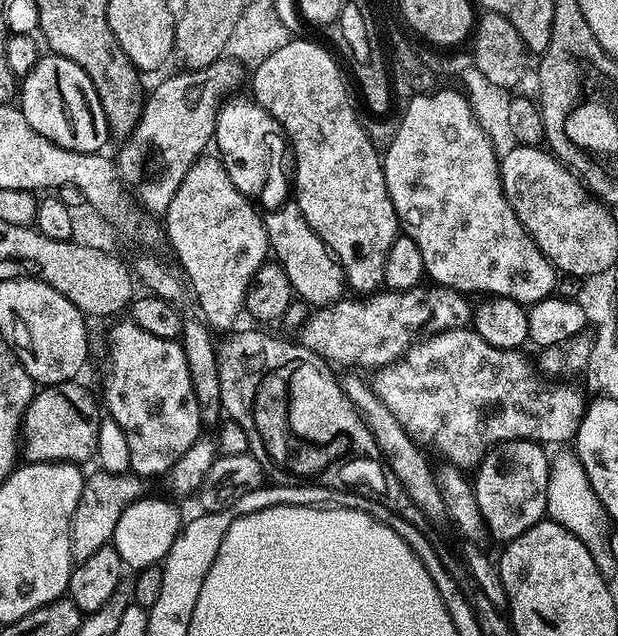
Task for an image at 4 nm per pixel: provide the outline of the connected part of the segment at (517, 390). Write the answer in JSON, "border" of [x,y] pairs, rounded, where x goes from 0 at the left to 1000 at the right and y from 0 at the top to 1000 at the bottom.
{"border":[[[761,514],[730,516],[723,522],[706,522],[702,528],[693,528],[680,533],[665,542],[650,560],[638,571],[623,572],[618,579],[605,586],[607,601],[604,599],[604,612],[610,626],[617,629],[629,642],[642,664],[657,676],[660,684],[672,692],[680,701],[699,698],[714,715],[718,717],[725,731],[735,733],[744,739],[767,737],[788,717],[788,712],[804,698],[814,698],[819,692],[862,692],[880,701],[890,698],[905,698],[898,701],[911,701],[916,695],[929,693],[934,676],[943,662],[943,649],[947,646],[947,627],[929,610],[924,601],[900,601],[896,596],[887,594],[883,590],[869,583],[867,574],[859,572],[846,561],[845,552],[830,547],[799,547],[791,544],[791,538],[785,538],[785,531],[778,531]]]}

